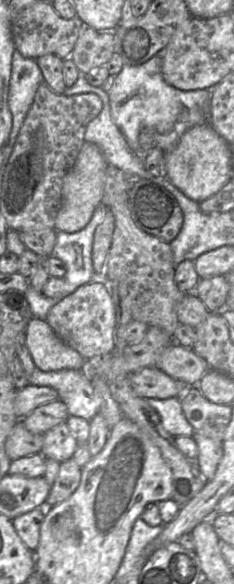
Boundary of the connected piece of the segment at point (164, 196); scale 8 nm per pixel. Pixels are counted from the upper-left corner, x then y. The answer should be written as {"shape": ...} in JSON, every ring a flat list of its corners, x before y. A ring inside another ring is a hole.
{"shape":[[149,179,131,180,131,216,141,230,170,243,180,233,184,215,174,195]]}

